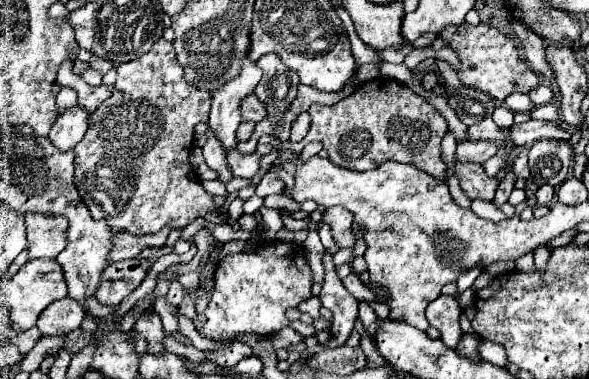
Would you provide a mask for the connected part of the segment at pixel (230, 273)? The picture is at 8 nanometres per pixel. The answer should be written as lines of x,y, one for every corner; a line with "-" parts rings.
274,242
224,256
216,266
216,290
204,314
194,320
196,328
218,342
234,340
238,332
272,336
286,328
290,324
286,310
298,308
312,296
312,270
300,248
300,244

